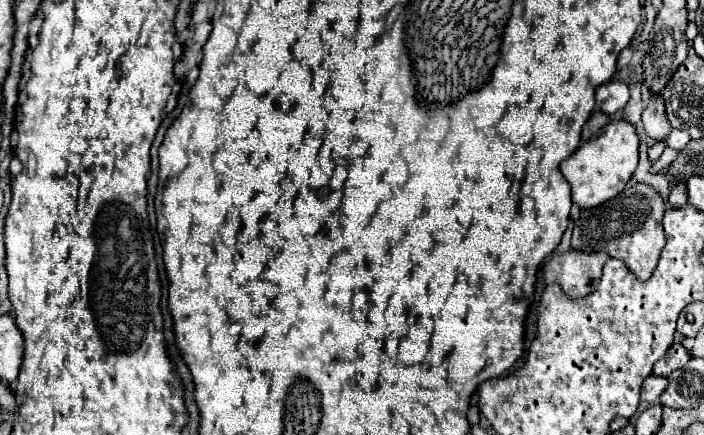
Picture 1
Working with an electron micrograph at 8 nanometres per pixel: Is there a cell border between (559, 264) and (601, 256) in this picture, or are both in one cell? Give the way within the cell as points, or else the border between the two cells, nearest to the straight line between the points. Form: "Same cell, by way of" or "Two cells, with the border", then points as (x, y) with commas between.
Same cell, by way of (580, 268)

